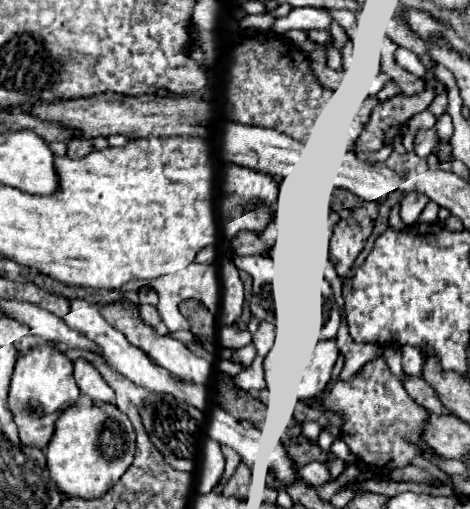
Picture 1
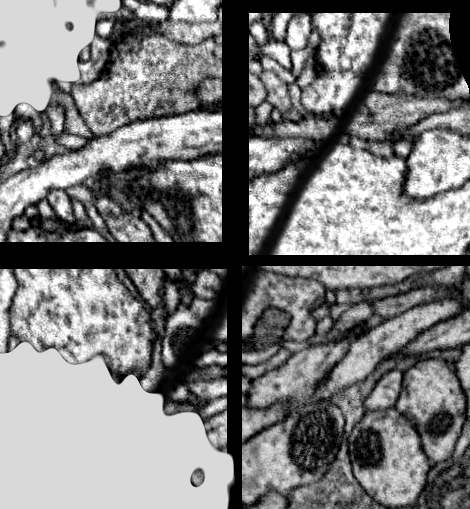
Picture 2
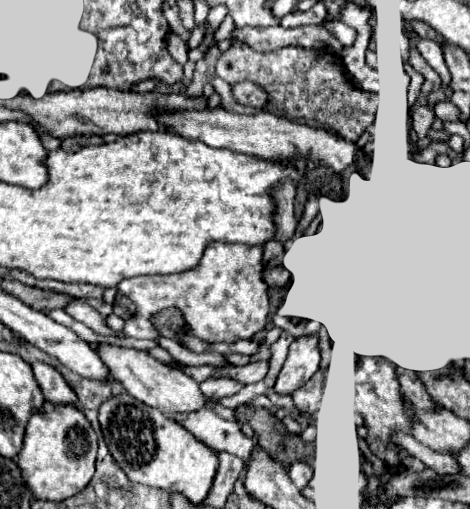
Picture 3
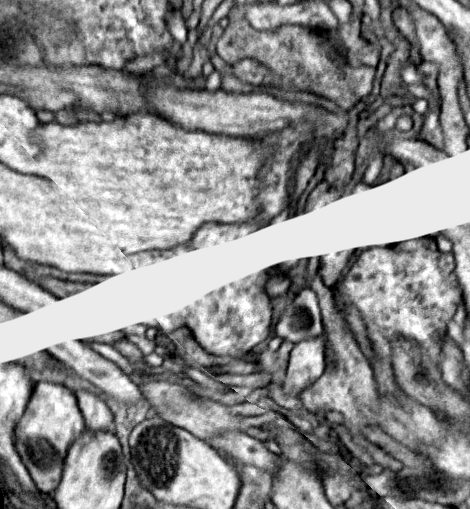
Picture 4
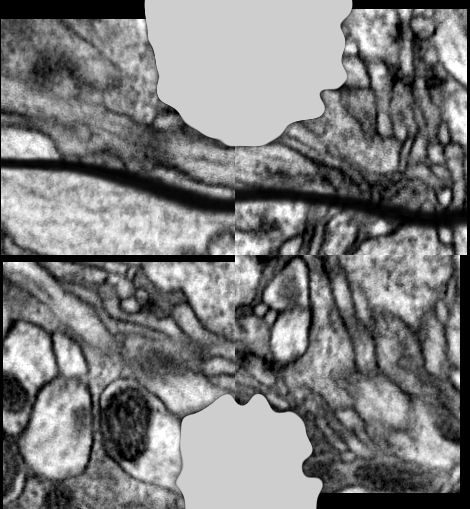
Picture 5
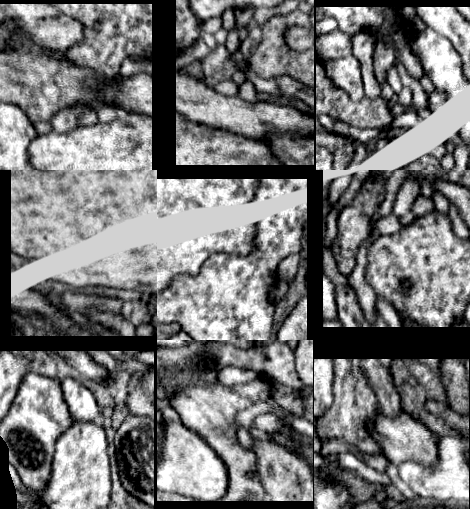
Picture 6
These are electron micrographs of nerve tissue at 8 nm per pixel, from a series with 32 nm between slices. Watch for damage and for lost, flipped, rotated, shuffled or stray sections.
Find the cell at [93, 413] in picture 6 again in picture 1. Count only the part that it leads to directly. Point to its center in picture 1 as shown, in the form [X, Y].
[92, 385]

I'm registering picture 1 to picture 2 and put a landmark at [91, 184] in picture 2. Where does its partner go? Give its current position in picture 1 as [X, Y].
[354, 198]

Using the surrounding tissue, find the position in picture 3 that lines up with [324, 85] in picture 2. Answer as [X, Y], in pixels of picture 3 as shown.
[163, 59]

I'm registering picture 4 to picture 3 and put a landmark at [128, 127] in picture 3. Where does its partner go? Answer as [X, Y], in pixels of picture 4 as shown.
[128, 108]

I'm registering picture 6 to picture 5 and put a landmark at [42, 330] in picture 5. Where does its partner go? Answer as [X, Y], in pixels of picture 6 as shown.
[51, 383]

